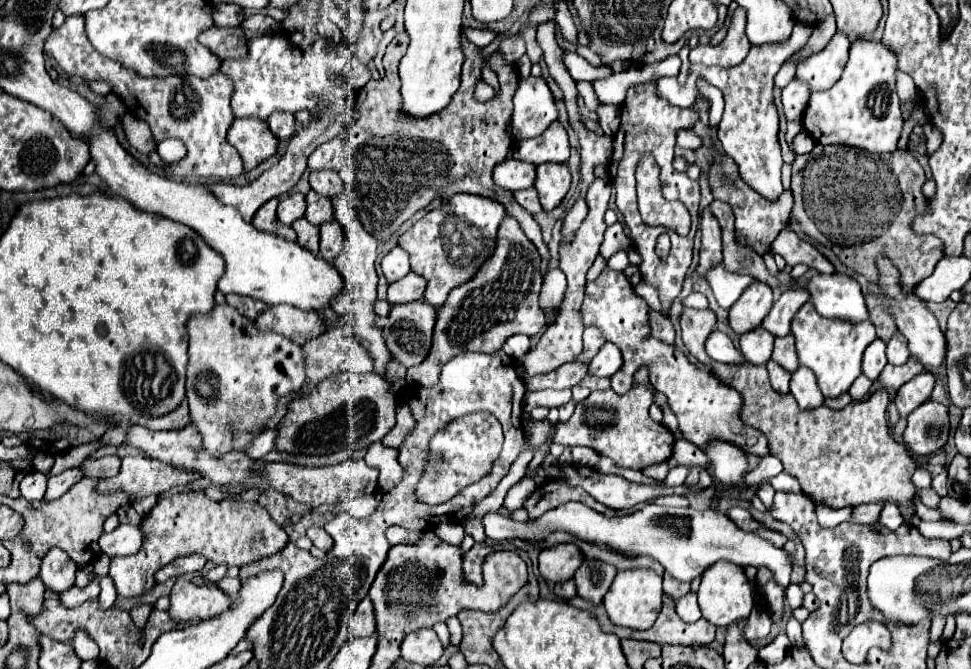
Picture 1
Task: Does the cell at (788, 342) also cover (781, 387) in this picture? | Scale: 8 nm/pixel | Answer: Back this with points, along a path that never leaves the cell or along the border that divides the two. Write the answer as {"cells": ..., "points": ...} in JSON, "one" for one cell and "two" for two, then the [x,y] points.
{"cells":"two","points":[[771,358],[776,363],[778,363],[778,365],[781,365],[786,371],[789,371],[791,374]]}

